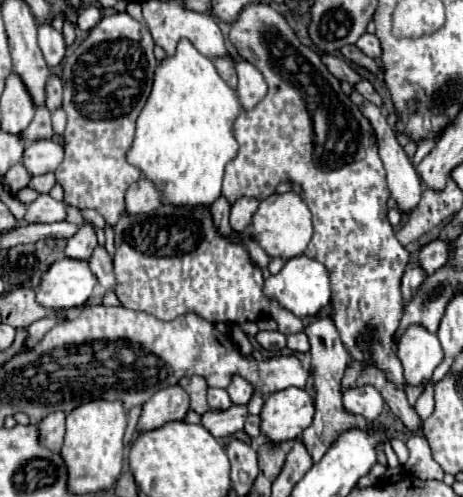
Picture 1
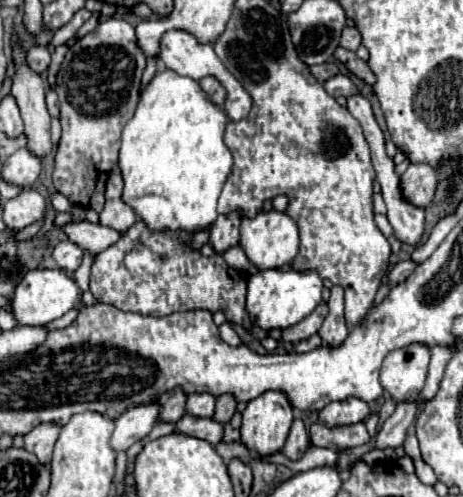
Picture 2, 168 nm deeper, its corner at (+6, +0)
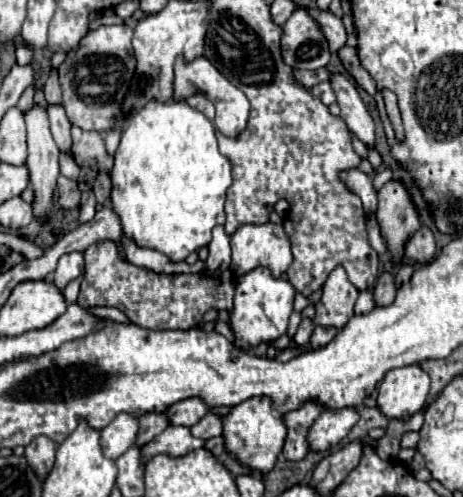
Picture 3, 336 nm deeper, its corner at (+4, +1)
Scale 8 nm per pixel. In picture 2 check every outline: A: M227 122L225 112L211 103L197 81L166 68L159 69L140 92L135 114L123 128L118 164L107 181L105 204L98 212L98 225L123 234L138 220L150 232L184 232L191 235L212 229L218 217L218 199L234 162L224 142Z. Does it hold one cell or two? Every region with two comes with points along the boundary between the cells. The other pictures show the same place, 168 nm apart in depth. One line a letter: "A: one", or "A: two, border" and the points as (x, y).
A: two, border (116, 167), (121, 178), (121, 199), (138, 219)

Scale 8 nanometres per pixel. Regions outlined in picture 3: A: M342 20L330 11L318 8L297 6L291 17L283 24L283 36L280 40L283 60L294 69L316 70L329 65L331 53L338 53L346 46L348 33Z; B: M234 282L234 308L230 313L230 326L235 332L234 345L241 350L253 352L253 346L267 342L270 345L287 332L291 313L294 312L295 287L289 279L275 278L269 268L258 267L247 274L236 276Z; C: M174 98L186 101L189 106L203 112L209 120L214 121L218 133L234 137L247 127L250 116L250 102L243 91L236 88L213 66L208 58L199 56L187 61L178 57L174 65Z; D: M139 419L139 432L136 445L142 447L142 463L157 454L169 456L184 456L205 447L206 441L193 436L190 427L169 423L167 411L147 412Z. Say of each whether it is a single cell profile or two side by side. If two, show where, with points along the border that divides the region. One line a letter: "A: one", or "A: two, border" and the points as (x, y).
A: two, border (308, 8), (307, 10), (318, 22), (322, 34), (327, 40), (330, 53)
B: one
C: two, border (186, 100), (189, 95), (200, 91), (214, 105), (214, 120)
D: two, border (169, 423), (156, 436), (142, 447)

